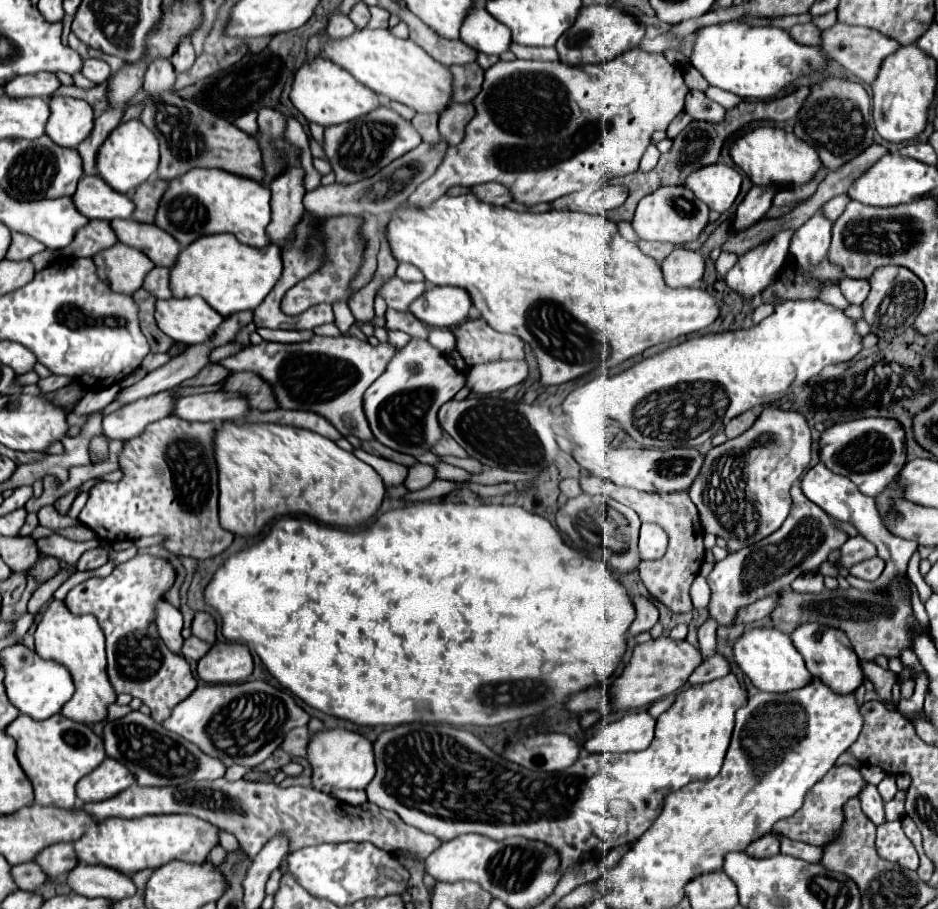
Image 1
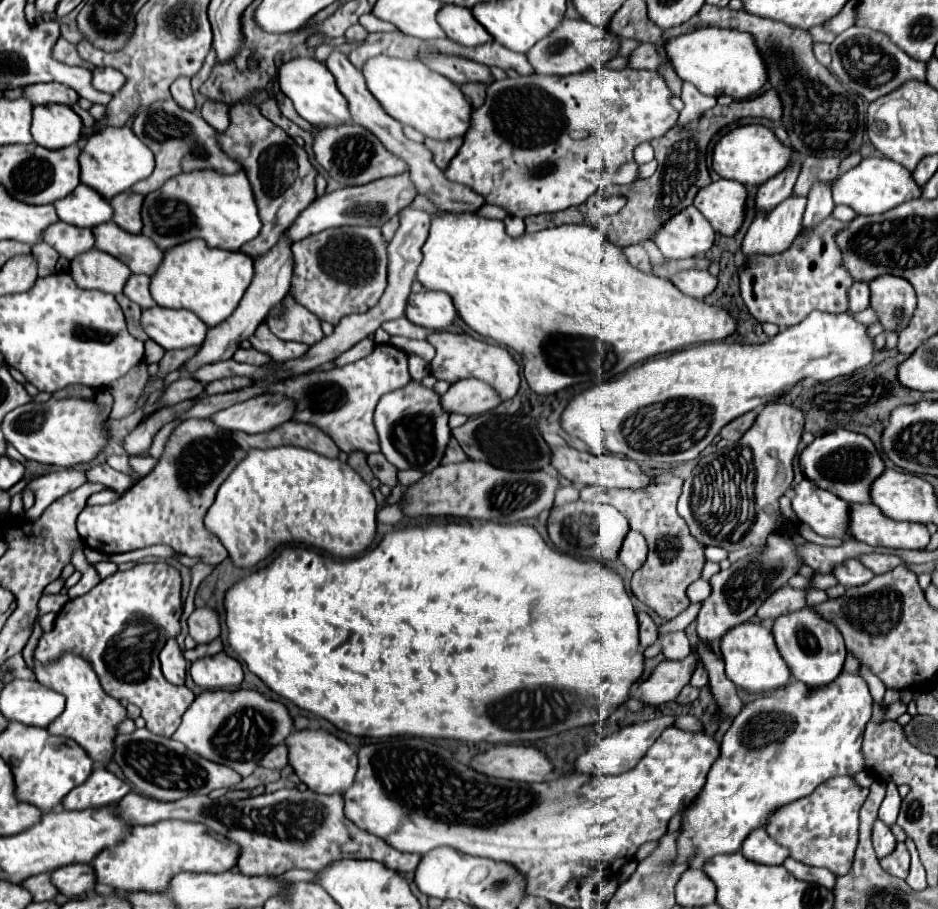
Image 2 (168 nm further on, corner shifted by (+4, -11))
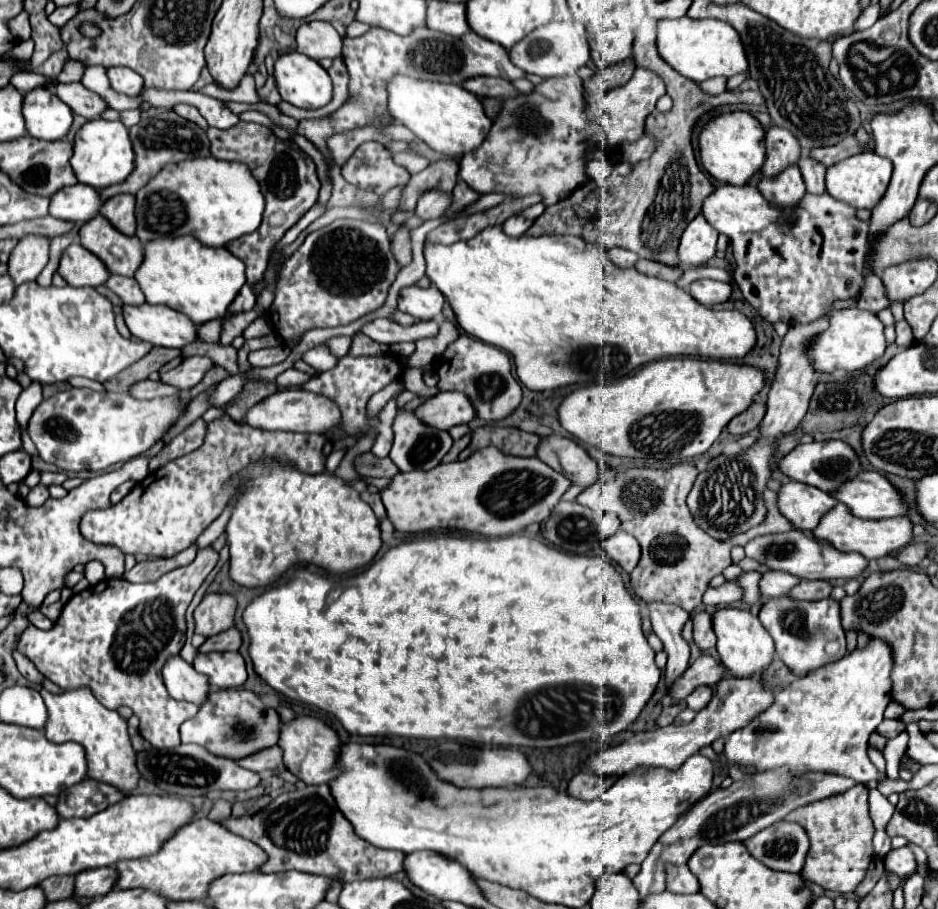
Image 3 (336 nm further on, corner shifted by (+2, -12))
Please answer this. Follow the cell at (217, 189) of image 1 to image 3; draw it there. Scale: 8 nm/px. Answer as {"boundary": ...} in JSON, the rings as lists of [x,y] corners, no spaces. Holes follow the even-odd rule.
{"boundary":[[[214,157],[166,165],[140,193],[136,193],[136,237],[148,243],[160,237],[192,235],[206,247],[224,247],[260,227],[264,197],[246,165]]]}

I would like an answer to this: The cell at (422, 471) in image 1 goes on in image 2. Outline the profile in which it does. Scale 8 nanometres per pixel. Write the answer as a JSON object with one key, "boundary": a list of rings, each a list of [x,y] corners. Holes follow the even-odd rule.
{"boundary":[[[394,504],[394,506],[384,508],[384,510],[378,512],[378,522],[382,522],[382,524],[398,524],[402,520],[402,516],[404,516],[402,508],[398,504]]]}

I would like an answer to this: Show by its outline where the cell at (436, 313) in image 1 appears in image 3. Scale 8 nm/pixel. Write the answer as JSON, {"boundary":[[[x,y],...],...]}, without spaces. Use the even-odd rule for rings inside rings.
{"boundary":[[[410,285],[400,291],[398,299],[398,309],[402,313],[416,317],[418,321],[430,321],[440,317],[442,305],[444,305],[444,295],[436,287],[420,289],[416,285]]]}

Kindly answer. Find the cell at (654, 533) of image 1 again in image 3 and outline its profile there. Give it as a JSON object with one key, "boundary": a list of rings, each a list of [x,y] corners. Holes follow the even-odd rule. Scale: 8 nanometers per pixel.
{"boundary":[[[618,531],[616,535],[608,537],[604,541],[604,551],[626,573],[632,573],[636,563],[640,561],[640,545],[638,545],[638,541],[632,535],[624,533],[624,531]]]}

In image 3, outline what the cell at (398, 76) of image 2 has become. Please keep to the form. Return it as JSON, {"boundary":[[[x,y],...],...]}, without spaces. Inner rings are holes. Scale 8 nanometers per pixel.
{"boundary":[[[394,75],[388,83],[388,111],[390,115],[406,125],[416,137],[420,137],[430,149],[458,157],[470,149],[476,149],[492,127],[476,95],[454,83],[426,81],[408,75]]]}

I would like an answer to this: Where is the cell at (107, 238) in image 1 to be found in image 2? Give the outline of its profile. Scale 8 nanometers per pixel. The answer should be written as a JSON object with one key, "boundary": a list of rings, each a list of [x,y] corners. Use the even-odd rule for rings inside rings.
{"boundary":[[[66,222],[50,224],[50,228],[46,228],[46,232],[42,232],[42,240],[46,244],[54,246],[60,252],[60,256],[64,256],[68,260],[94,248],[94,236],[92,236],[90,228],[70,226]]]}

